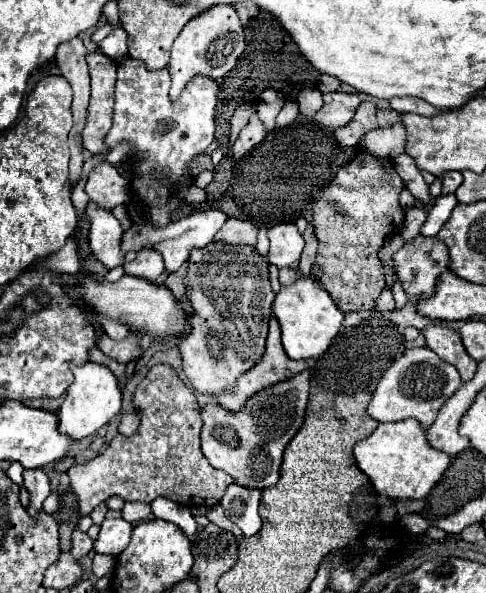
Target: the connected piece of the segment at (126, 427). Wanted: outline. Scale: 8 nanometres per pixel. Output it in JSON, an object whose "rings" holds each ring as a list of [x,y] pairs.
{"rings":[[[124,412],[122,418],[120,418],[120,426],[118,426],[118,432],[124,434],[124,436],[132,436],[136,432],[140,424],[140,418],[136,412]]]}

